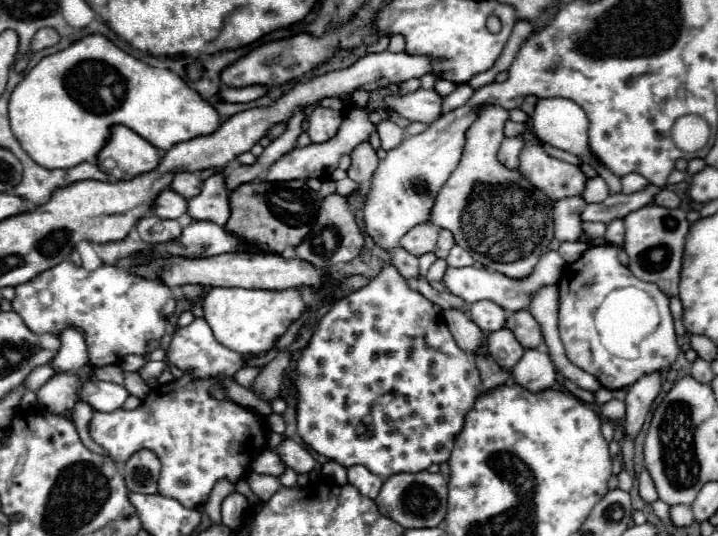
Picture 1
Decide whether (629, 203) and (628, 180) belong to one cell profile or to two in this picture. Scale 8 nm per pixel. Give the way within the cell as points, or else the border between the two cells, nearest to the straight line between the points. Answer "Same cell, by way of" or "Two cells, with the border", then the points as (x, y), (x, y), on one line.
Two cells, with the border (622, 192), (626, 194), (635, 194), (639, 191), (646, 190), (646, 188), (650, 185)

